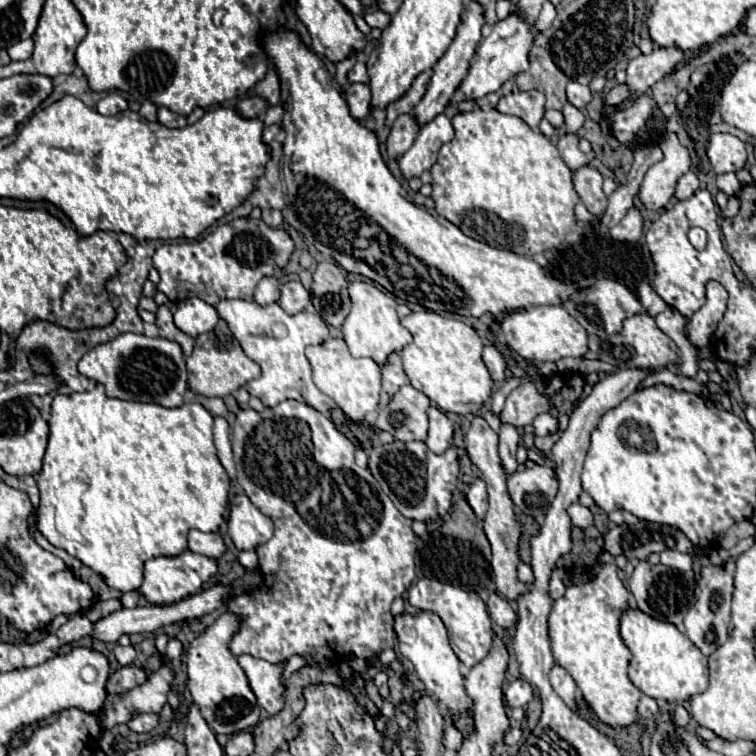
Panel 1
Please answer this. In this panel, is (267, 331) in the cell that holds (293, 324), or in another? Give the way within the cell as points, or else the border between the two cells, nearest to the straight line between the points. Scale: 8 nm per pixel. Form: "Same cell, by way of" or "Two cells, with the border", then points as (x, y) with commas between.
Same cell, by way of (277, 318), (267, 330)

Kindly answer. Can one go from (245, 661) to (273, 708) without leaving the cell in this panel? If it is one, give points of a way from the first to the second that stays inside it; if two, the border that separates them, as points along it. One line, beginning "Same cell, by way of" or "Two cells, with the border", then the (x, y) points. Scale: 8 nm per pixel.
Same cell, by way of (269, 695), (274, 705)

